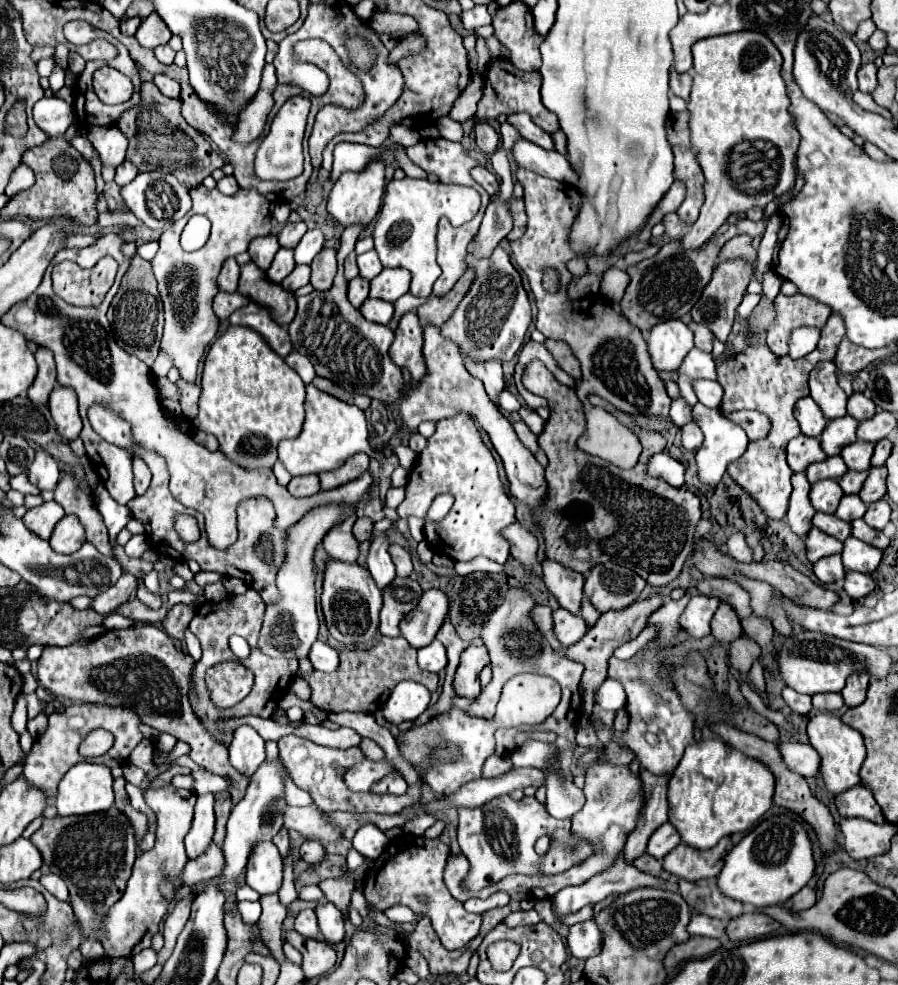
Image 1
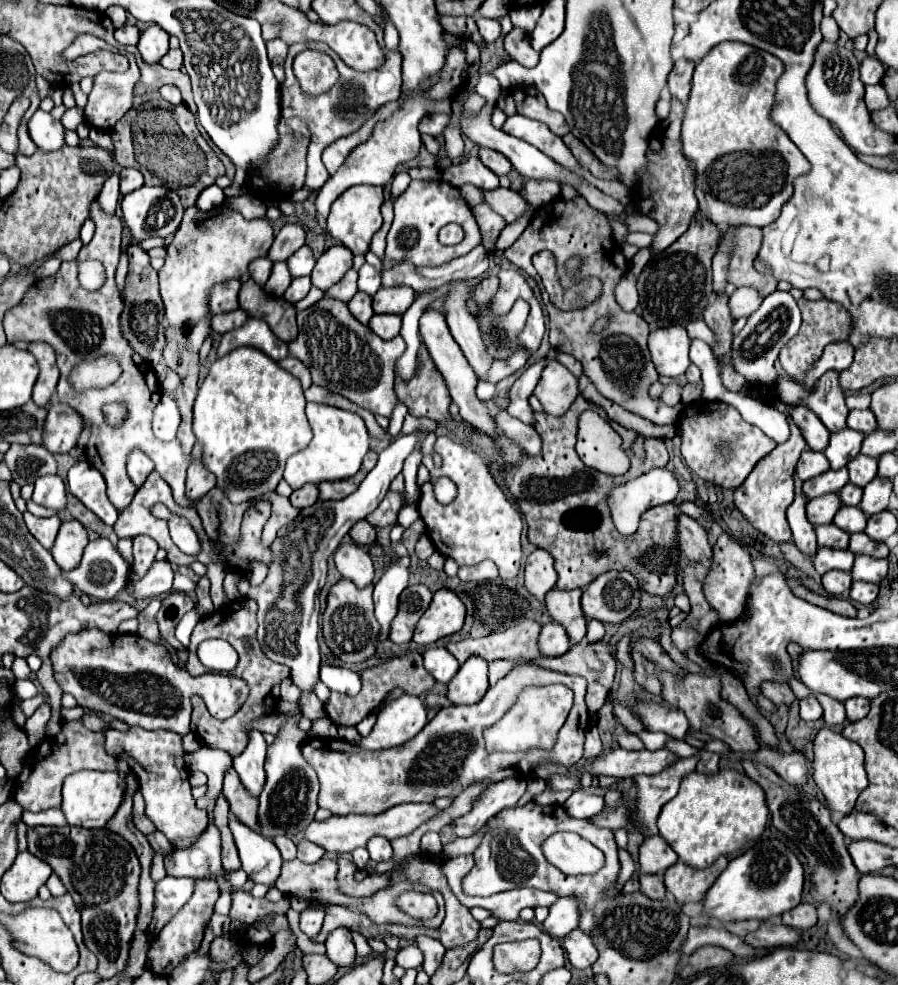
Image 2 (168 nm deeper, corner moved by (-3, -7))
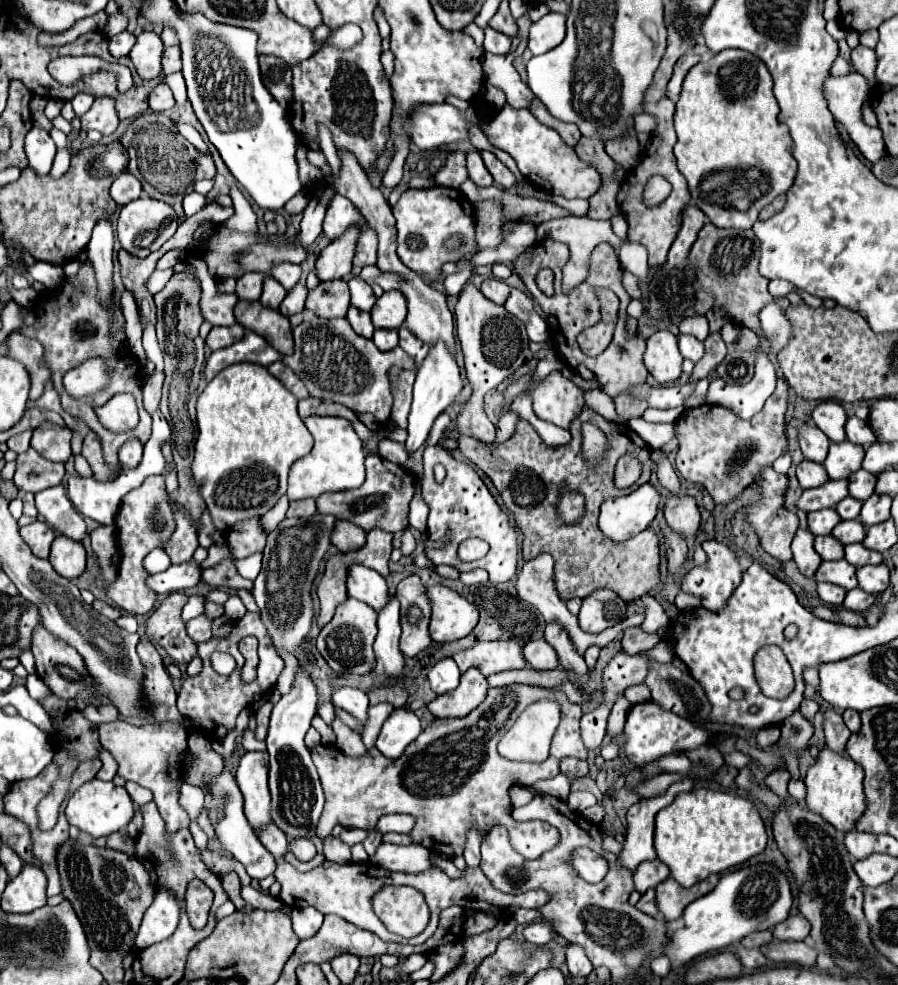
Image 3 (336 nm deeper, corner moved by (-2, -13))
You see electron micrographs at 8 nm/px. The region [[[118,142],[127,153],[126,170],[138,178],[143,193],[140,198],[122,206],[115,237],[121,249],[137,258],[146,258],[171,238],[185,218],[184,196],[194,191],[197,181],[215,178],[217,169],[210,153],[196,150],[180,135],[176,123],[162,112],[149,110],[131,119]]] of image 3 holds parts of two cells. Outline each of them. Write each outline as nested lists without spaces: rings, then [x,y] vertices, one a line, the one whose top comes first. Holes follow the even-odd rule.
[[[149,110],[131,119],[130,126],[126,128],[124,136],[118,142],[127,153],[126,170],[138,178],[143,193],[150,198],[170,204],[180,221],[185,218],[184,196],[194,191],[194,184],[197,181],[216,177],[217,169],[210,153],[196,150],[180,135],[176,123],[165,113]]]
[[[142,193],[140,198],[132,200],[132,202],[122,206],[120,216],[117,219],[116,241],[120,242],[121,249],[127,250],[129,254],[137,258],[146,258],[160,249],[160,247],[171,238],[176,232],[176,228],[180,223],[177,218],[175,209],[162,202],[162,200],[153,199]]]

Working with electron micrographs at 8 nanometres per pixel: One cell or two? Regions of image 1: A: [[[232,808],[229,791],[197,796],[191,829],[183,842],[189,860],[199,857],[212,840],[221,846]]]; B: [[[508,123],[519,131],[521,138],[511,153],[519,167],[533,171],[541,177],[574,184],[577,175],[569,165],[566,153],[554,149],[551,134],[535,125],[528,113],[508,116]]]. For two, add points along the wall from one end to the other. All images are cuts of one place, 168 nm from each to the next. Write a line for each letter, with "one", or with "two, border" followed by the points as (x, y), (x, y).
A: two, border (214, 794), (212, 808), (214, 812), (213, 839)
B: two, border (521, 138), (530, 140), (544, 149), (553, 149)

